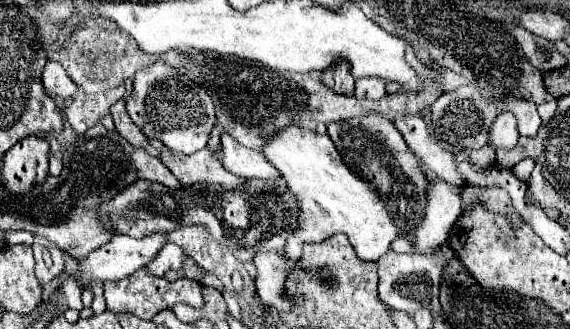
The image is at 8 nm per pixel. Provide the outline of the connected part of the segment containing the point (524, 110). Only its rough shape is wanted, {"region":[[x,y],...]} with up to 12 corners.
{"region":[[515,97],[493,99],[499,111],[517,117],[521,136],[535,137],[539,129],[537,105]]}

